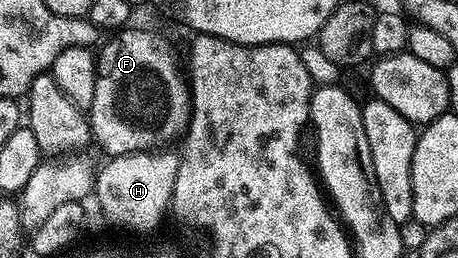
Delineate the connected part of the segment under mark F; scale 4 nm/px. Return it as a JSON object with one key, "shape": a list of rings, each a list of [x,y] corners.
{"shape":[[[123,28],[107,43],[102,43],[103,51],[97,54],[97,89],[93,91],[93,104],[89,111],[91,133],[96,143],[100,142],[108,151],[108,155],[141,154],[155,152],[166,142],[186,131],[191,121],[191,92],[188,79],[179,71],[179,58],[171,47],[171,42],[163,34],[155,30],[131,30]]]}

